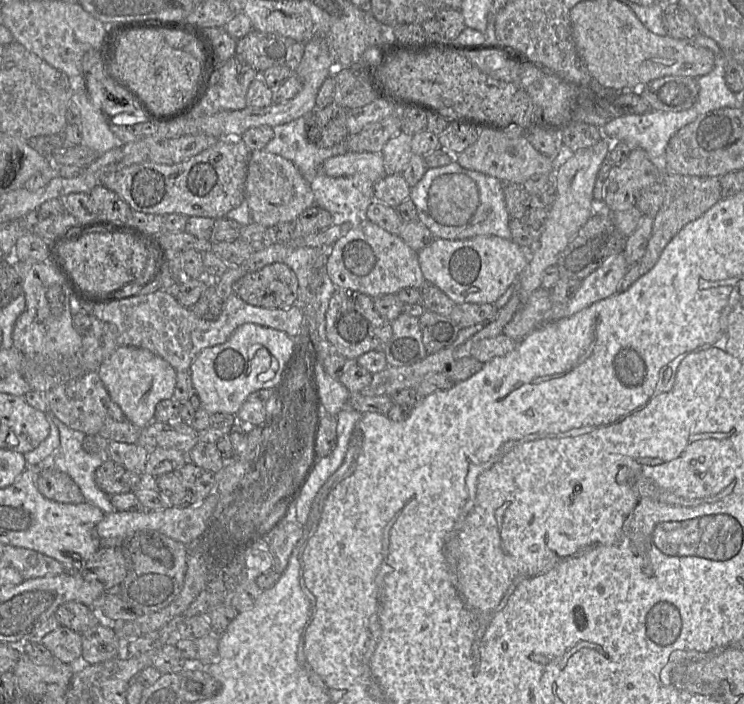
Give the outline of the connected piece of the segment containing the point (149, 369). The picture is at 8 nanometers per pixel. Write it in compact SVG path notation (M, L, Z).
M134 346L118 347L97 369L111 400L116 403L138 428L144 428L154 420L156 405L174 398L177 371L163 358L149 350Z

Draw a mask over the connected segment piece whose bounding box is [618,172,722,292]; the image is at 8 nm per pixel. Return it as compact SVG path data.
M666 172L662 174L661 183L664 189L662 206L654 217L651 237L644 256L634 265L629 266L622 279L618 292L625 292L636 280L649 272L657 263L661 253L675 235L688 223L701 217L722 197L719 177L685 176Z

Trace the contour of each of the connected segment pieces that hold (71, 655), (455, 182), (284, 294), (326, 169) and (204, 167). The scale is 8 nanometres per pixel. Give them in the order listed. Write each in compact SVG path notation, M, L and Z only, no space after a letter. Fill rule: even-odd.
M60 625L45 635L41 642L56 659L69 665L79 665L82 654L81 634Z
M455 160L446 166L428 168L421 180L410 189L409 198L416 206L418 220L428 227L435 238L463 240L493 235L512 239L503 182L465 169Z
M275 262L239 278L232 290L248 304L284 309L297 303L298 279L285 263Z
M347 152L324 161L323 172L331 177L365 174L373 183L386 176L381 152Z
M240 138L218 139L214 145L180 163L166 165L146 160L106 174L102 185L117 193L132 211L219 219L244 200L250 154Z

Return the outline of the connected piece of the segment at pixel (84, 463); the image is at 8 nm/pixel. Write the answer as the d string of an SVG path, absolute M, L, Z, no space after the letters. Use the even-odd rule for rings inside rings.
M51 411L45 415L50 424L49 435L34 450L23 454L27 465L36 466L53 454L51 466L58 471L68 474L73 479L80 488L85 502L100 508L105 514L114 512L115 509L110 500L111 496L103 492L95 483L95 471L108 459L107 456L85 452L82 448L82 441L86 436L85 433L67 427Z

